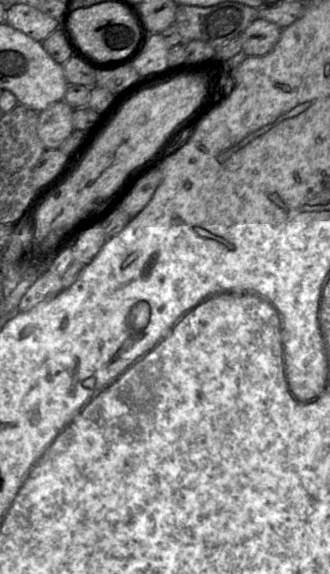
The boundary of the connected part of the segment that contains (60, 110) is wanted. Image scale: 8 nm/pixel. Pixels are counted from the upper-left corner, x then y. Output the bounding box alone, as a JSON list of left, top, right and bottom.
[37,100,74,149]

